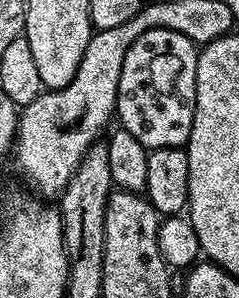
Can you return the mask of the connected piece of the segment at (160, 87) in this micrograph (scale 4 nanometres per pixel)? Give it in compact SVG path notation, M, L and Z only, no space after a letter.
M153 28L137 36L129 52L125 52L115 114L118 125L149 152L157 148L186 147L193 128L198 59L196 43L169 28Z

